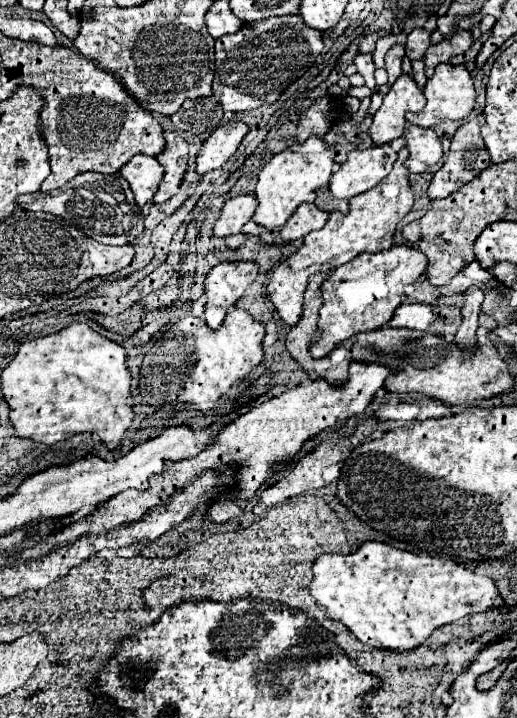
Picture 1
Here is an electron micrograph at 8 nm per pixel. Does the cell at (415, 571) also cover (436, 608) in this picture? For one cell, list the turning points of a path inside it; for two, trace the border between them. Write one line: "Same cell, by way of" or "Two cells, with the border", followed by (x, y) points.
Same cell, by way of (434, 606)

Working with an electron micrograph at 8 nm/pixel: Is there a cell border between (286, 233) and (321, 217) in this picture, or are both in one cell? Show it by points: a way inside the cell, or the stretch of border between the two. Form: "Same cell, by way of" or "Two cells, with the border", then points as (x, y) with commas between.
Same cell, by way of (314, 223)

